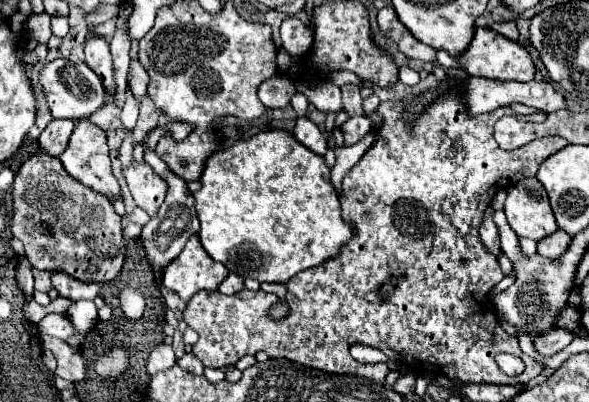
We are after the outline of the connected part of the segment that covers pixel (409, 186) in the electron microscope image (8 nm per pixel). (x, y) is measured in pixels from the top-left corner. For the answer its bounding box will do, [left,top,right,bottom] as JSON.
[184,81,568,385]

